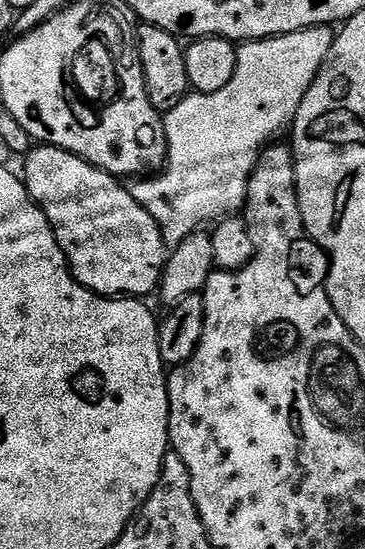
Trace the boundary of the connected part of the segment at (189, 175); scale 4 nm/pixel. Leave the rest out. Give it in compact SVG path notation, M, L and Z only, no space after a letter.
M315 26L283 34L277 38L263 38L260 42L246 42L237 49L234 76L226 88L209 94L189 93L170 113L163 115L164 135L168 141L168 162L155 176L145 176L127 183L130 196L142 204L158 224L165 247L182 244L186 236L203 231L213 224L235 215L248 201L248 181L266 147L280 133L291 127L296 109L302 104L310 84L318 76L332 47L334 30L331 26Z

